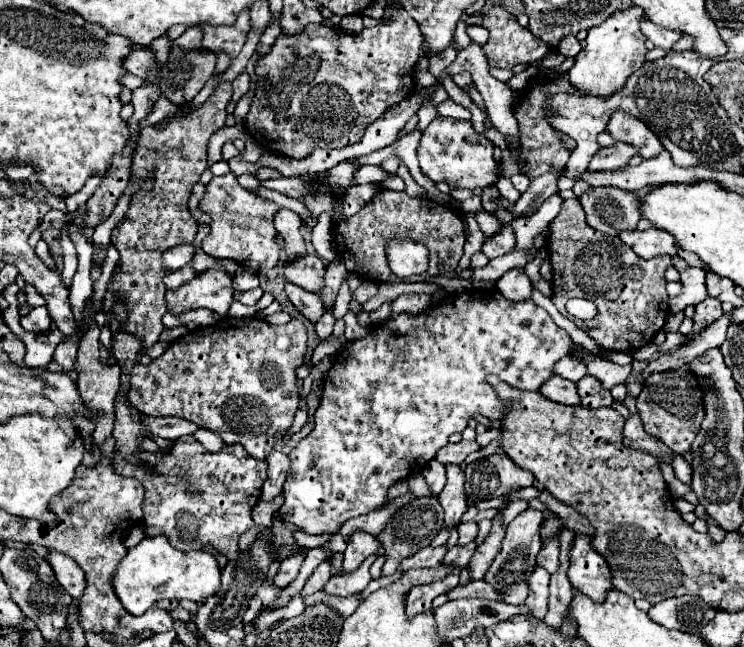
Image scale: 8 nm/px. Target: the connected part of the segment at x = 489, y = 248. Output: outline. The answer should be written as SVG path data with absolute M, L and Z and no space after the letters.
M502 224L500 232L496 232L490 238L486 238L486 242L482 246L482 252L488 258L496 258L496 256L504 256L504 254L512 252L514 244L516 244L516 236L514 236L510 224Z

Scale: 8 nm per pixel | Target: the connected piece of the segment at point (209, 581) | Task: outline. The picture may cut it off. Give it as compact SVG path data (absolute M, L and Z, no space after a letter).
M146 536L136 548L128 550L128 554L118 564L118 572L114 574L114 592L120 598L122 606L134 616L144 614L152 604L166 598L178 601L187 599L202 602L202 600L214 596L214 592L218 592L218 588L220 588L220 566L216 562L216 558L212 554L202 552L202 550L180 552L174 546L170 546L166 536L156 536L156 538Z

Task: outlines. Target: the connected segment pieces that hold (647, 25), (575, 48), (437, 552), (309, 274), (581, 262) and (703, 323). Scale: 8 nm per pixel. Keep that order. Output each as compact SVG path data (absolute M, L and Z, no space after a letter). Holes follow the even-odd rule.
M642 20L642 32L646 34L646 38L658 46L658 48L664 48L666 52L672 50L672 46L682 38L680 32L670 32L670 30L664 30L664 28L658 28L656 24L652 24L650 20Z
M564 36L558 44L558 52L564 54L564 56L576 56L580 52L580 42L576 36Z
M426 546L426 548L422 548L418 554L406 558L406 560L398 566L398 570L400 570L400 572L406 572L406 570L410 570L410 568L434 568L434 566L438 566L438 564L442 562L444 554L446 554L446 546L438 546L438 548Z
M304 254L294 260L286 260L282 264L282 270L288 282L308 292L318 292L324 284L324 262L316 254Z
M564 200L560 214L550 222L546 236L548 256L554 268L552 302L562 316L572 320L580 330L592 336L604 350L634 352L648 344L660 332L668 318L668 294L664 272L672 266L670 256L642 260L632 248L626 248L618 236L606 236L586 224L584 208L578 200ZM628 264L640 264L644 278L632 282L626 276ZM568 298L588 298L596 302L598 314L592 320L580 320L566 312Z
M708 296L704 302L700 302L696 306L696 314L694 314L694 332L706 328L708 324L712 324L714 320L718 320L722 316L722 306L720 306L720 300L714 300L712 296Z

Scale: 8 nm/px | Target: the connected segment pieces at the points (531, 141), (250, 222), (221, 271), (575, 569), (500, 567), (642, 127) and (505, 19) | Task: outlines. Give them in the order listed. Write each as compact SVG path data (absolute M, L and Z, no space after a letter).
M568 72L554 74L554 76L540 76L538 74L538 76L530 78L528 86L520 92L520 96L514 104L514 118L518 120L518 130L520 130L520 146L514 150L514 154L520 158L522 174L526 174L530 180L534 180L546 172L562 174L566 168L566 162L570 158L570 150L562 144L562 140L558 140L560 132L546 120L550 98L560 92L584 96L584 92L578 92L578 88L572 88L572 84L568 80Z
M234 172L212 178L212 182L206 186L204 198L200 200L200 210L212 218L212 230L202 240L202 250L214 258L232 258L240 266L254 272L274 268L280 262L280 242L274 228L274 214L278 208L280 206L276 202L242 188Z
M216 264L216 268L210 268L206 272L200 272L186 284L182 284L174 292L166 292L168 310L178 316L192 308L208 308L212 312L218 312L220 316L226 316L230 304L232 304L232 274L226 272L224 266Z
M586 536L586 552L580 552L580 542L578 542L578 552L570 550L570 568L568 568L568 578L572 586L592 598L594 602L602 602L606 590L612 588L610 582L610 568L598 552L590 546L590 536Z
M524 510L520 516L516 516L508 528L506 528L506 536L502 540L502 548L496 554L496 558L492 560L492 566L488 568L484 582L498 588L498 592L502 592L502 602L506 604L524 604L526 596L528 596L528 578L530 572L534 572L536 568L536 554L542 548L542 540L540 540L540 524L544 520L544 514L540 510Z
M620 110L614 112L606 130L616 140L634 146L642 158L654 158L664 150L662 142L654 136L654 132L642 120L626 112L620 112Z
M498 6L492 8L482 22L476 18L470 18L466 24L484 24L490 30L490 38L484 44L484 52L488 54L488 60L494 68L514 68L516 64L534 64L536 60L540 60L542 56L546 56L552 50L552 46L542 44L542 40L538 40L528 28L520 26L518 20L510 16L510 12Z

